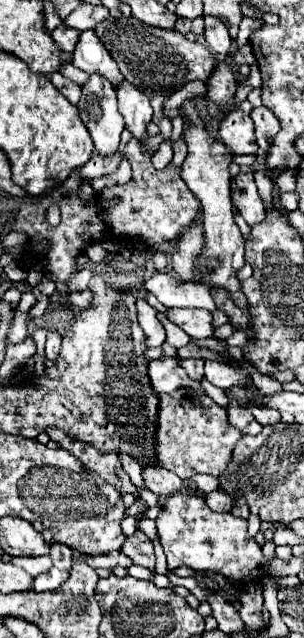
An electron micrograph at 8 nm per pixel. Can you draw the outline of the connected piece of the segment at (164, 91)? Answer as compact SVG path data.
M110 16L96 26L96 34L104 42L112 58L118 62L122 76L128 82L134 82L134 86L138 86L138 90L142 90L150 98L152 108L156 112L154 122L160 126L168 122L162 114L162 104L166 96L170 96L172 92L176 92L178 88L182 88L182 84L190 80L208 82L210 74L218 66L216 56L206 46L198 42L190 42L186 36L182 36L176 30L162 30L162 28L146 26L138 22L134 16L130 18Z

